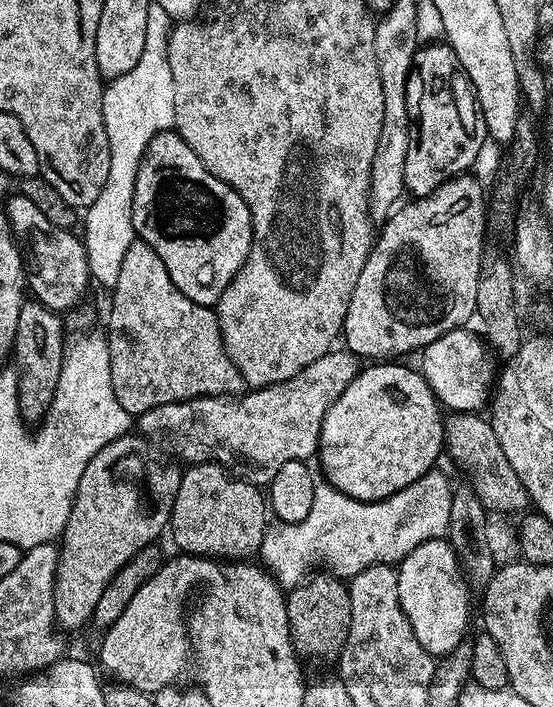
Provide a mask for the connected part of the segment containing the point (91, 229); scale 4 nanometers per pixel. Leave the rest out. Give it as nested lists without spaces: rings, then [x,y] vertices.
[[[155,2],[148,7],[146,22],[146,47],[142,49],[142,58],[124,76],[117,80],[107,81],[104,97],[102,98],[102,122],[106,126],[106,138],[110,142],[110,174],[106,174],[106,186],[102,186],[102,194],[94,198],[94,202],[83,213],[84,232],[82,239],[88,252],[88,271],[91,279],[105,284],[110,290],[118,282],[118,270],[122,270],[122,257],[130,250],[132,241],[137,239],[132,221],[132,203],[134,202],[134,182],[138,174],[138,166],[146,154],[146,146],[160,132],[169,131],[175,125],[174,114],[174,77],[170,74],[168,61],[168,36],[174,27],[173,21],[164,16],[162,6]]]

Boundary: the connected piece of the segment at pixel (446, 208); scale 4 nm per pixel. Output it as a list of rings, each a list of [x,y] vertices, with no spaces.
[[[472,174],[455,176],[453,180],[447,180],[438,190],[434,190],[429,196],[409,199],[401,203],[393,211],[387,220],[383,221],[381,230],[375,237],[372,252],[366,258],[366,266],[362,266],[362,274],[358,274],[358,286],[354,286],[354,294],[350,298],[350,306],[346,310],[342,344],[347,351],[353,352],[357,358],[404,358],[407,352],[419,353],[435,339],[441,338],[448,331],[463,328],[469,323],[468,319],[476,316],[476,295],[478,294],[478,274],[480,273],[480,260],[483,258],[486,245],[484,245],[484,222],[490,210],[489,201],[486,199],[486,188],[472,177]]]

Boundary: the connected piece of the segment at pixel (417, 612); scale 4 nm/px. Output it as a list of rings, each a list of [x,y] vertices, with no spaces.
[[[447,539],[427,540],[419,544],[405,560],[400,561],[396,568],[398,578],[398,602],[414,630],[414,638],[422,642],[422,650],[426,650],[433,658],[443,658],[465,643],[464,635],[468,632],[468,619],[472,616],[472,596],[467,576],[460,567],[460,560],[456,557]]]

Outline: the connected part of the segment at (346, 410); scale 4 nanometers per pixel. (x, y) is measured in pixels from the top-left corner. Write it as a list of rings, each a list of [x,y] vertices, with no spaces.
[[[372,362],[369,364],[372,364],[369,368],[368,365],[361,367],[359,374],[354,378],[354,382],[350,382],[350,386],[346,386],[346,390],[342,390],[338,402],[334,402],[334,406],[330,406],[330,410],[326,410],[326,418],[322,422],[322,430],[320,431],[318,461],[320,460],[320,468],[324,471],[323,479],[338,490],[342,490],[342,494],[350,494],[350,498],[358,498],[359,500],[385,500],[390,494],[410,486],[418,478],[422,478],[427,472],[431,472],[437,467],[436,459],[442,456],[445,451],[444,422],[446,416],[442,411],[441,403],[434,394],[434,390],[427,384],[427,380],[421,371],[415,367],[412,367],[413,369],[407,368],[404,362]]]

